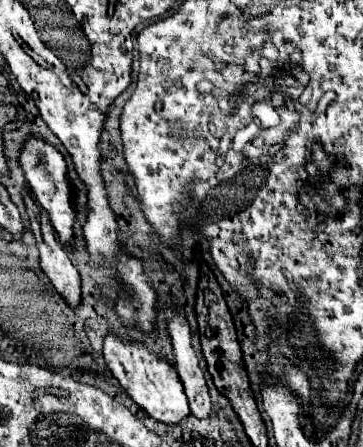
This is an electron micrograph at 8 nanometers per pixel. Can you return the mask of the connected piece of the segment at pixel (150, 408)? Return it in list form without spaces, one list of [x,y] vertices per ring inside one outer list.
[[[109,332],[105,338],[103,356],[105,356],[109,370],[119,380],[119,384],[151,418],[165,422],[165,424],[177,424],[185,416],[189,416],[189,404],[187,404],[187,396],[183,392],[179,374],[177,374],[175,366],[169,364],[165,358],[149,352],[141,342],[123,340],[123,338],[115,336],[113,332]]]

